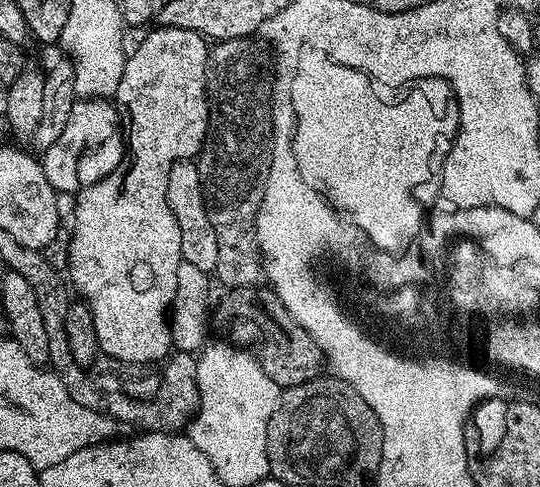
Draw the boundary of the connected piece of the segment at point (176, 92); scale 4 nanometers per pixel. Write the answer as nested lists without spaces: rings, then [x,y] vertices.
[[[154,27],[154,32],[149,32],[141,40],[141,45],[137,49],[128,53],[125,65],[123,66],[123,78],[125,79],[125,100],[119,105],[120,111],[125,112],[129,119],[127,124],[127,155],[123,161],[125,163],[125,178],[103,178],[94,184],[84,185],[76,193],[77,213],[73,216],[73,228],[71,227],[71,239],[69,241],[69,267],[67,269],[68,279],[72,287],[77,292],[80,299],[91,310],[91,318],[95,318],[95,334],[97,341],[104,355],[122,360],[123,362],[135,362],[136,364],[156,365],[157,360],[164,361],[170,355],[173,348],[173,335],[169,329],[171,319],[171,309],[175,298],[175,286],[177,285],[177,275],[179,266],[183,262],[181,254],[181,235],[179,234],[179,222],[169,205],[167,190],[169,189],[169,175],[171,166],[175,166],[177,160],[184,160],[186,157],[193,158],[201,151],[205,145],[205,135],[209,129],[209,96],[205,92],[205,75],[207,74],[207,62],[209,61],[210,45],[206,37],[200,36],[195,30],[183,30],[182,28],[162,28]]]

